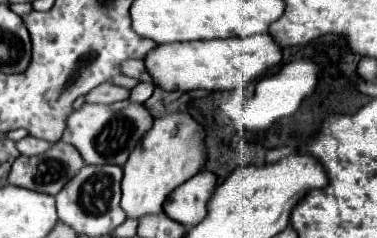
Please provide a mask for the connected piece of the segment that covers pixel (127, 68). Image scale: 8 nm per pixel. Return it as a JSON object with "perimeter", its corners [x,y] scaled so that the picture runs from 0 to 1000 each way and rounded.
{"perimeter":[[[329,256],[329,265],[318,265],[318,307],[340,315],[340,324],[355,324],[366,340],[393,340],[398,332],[398,315],[382,290],[377,256]]]}

